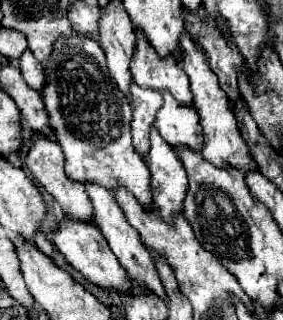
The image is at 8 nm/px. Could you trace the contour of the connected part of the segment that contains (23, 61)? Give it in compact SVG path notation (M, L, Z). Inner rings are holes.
M24 51L18 57L18 67L22 71L24 81L30 87L34 87L36 91L40 91L44 87L44 69L42 69L42 63L32 55L32 51Z

